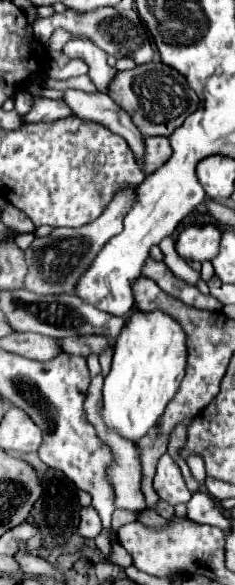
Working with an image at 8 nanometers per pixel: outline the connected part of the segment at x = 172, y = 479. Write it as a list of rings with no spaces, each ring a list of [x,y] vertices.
[[[164,453],[158,461],[158,469],[154,475],[154,491],[158,493],[160,499],[164,499],[170,505],[188,503],[192,497],[192,493],[184,483],[180,467],[168,453]]]

